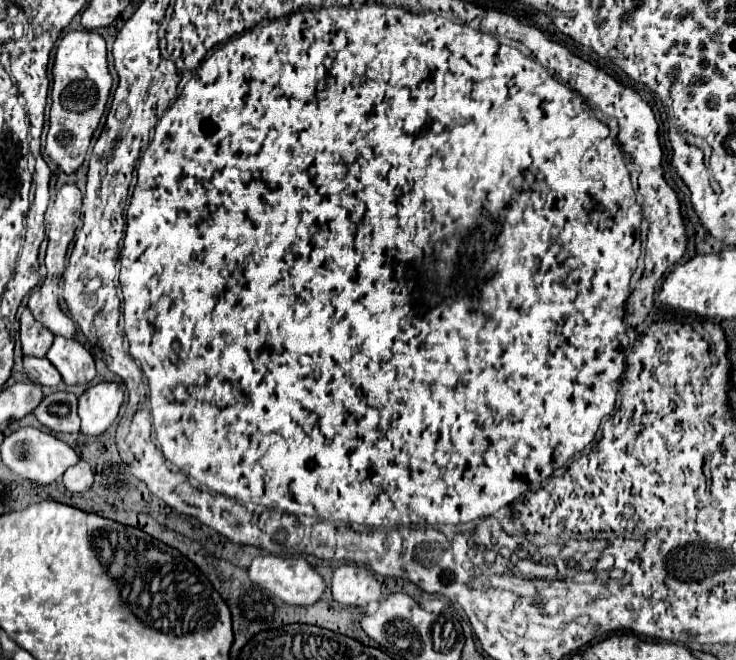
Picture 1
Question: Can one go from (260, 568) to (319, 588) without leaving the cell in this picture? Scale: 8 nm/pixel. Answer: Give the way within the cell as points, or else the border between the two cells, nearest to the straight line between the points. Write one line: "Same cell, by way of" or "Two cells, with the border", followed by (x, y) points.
Same cell, by way of (310, 581)

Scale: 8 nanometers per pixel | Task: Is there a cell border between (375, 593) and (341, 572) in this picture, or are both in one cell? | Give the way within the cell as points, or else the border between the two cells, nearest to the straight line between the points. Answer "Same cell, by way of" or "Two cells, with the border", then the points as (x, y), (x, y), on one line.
Same cell, by way of (370, 594)

